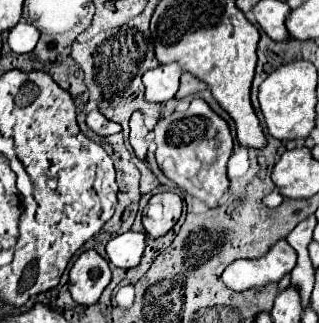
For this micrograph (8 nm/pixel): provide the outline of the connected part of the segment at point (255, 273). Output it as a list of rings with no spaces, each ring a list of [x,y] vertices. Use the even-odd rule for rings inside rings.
[[[280,239],[258,259],[232,261],[222,273],[222,283],[232,291],[242,293],[248,289],[278,283],[294,269],[294,265],[296,251],[288,245],[286,239]]]

